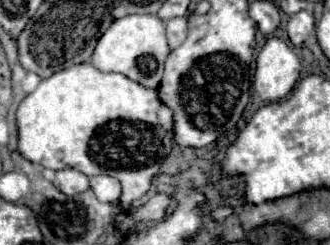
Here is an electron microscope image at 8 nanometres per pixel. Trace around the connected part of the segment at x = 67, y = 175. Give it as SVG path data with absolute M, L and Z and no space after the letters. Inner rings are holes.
M63 169L63 171L57 171L53 185L65 195L77 195L89 189L89 177L75 169Z

